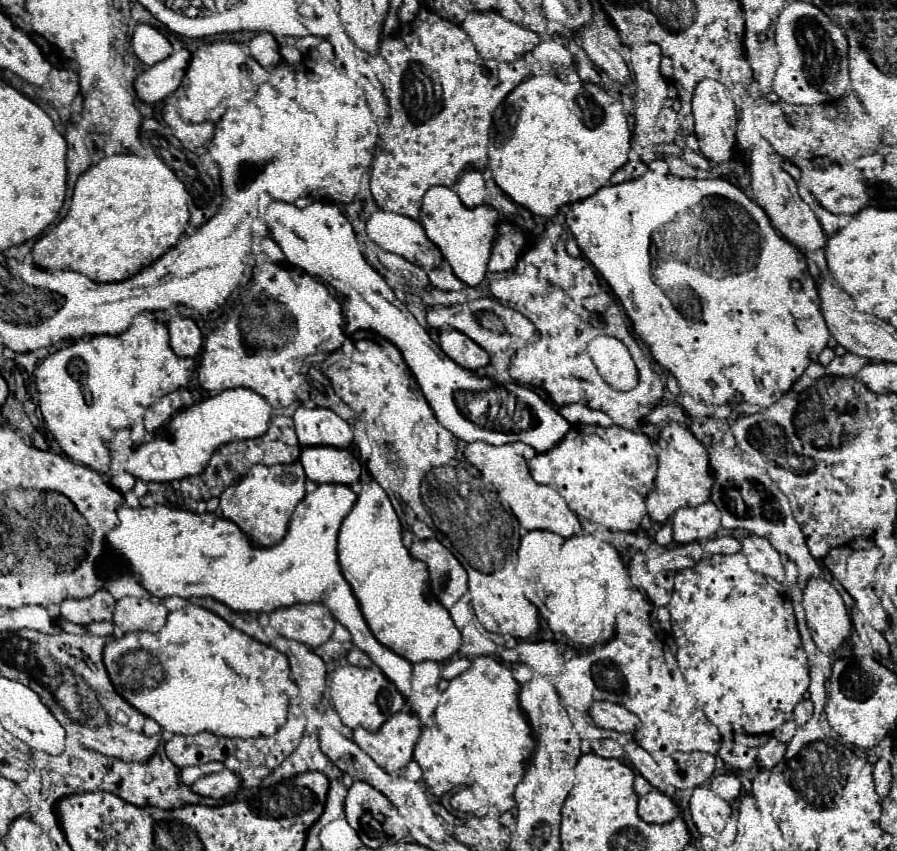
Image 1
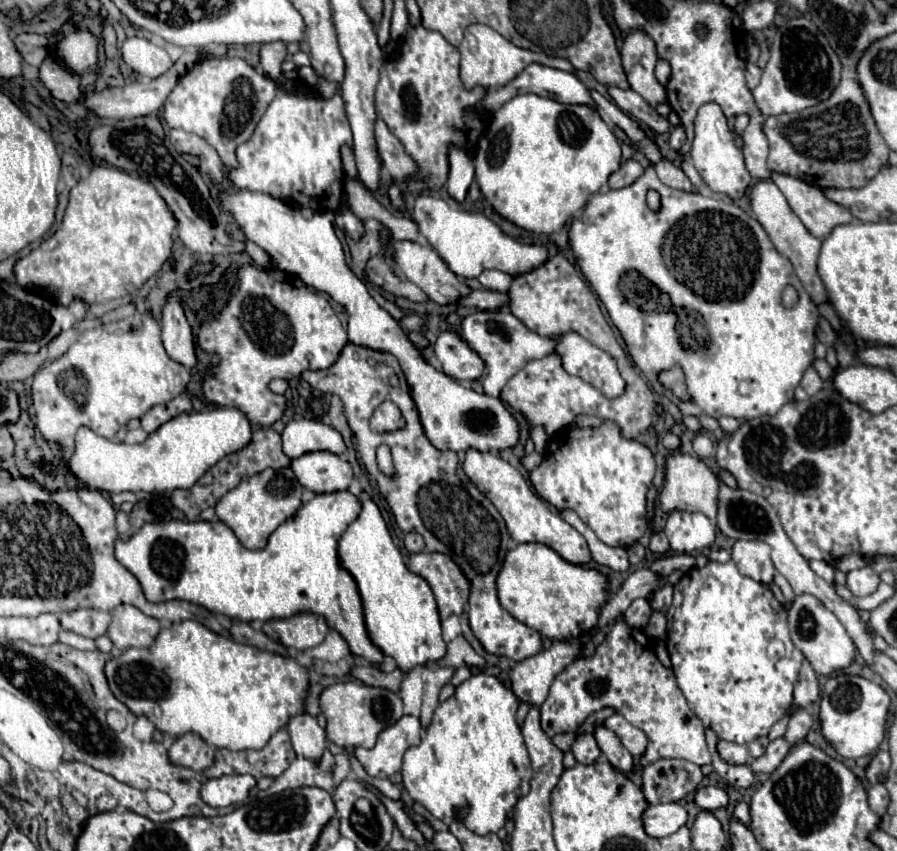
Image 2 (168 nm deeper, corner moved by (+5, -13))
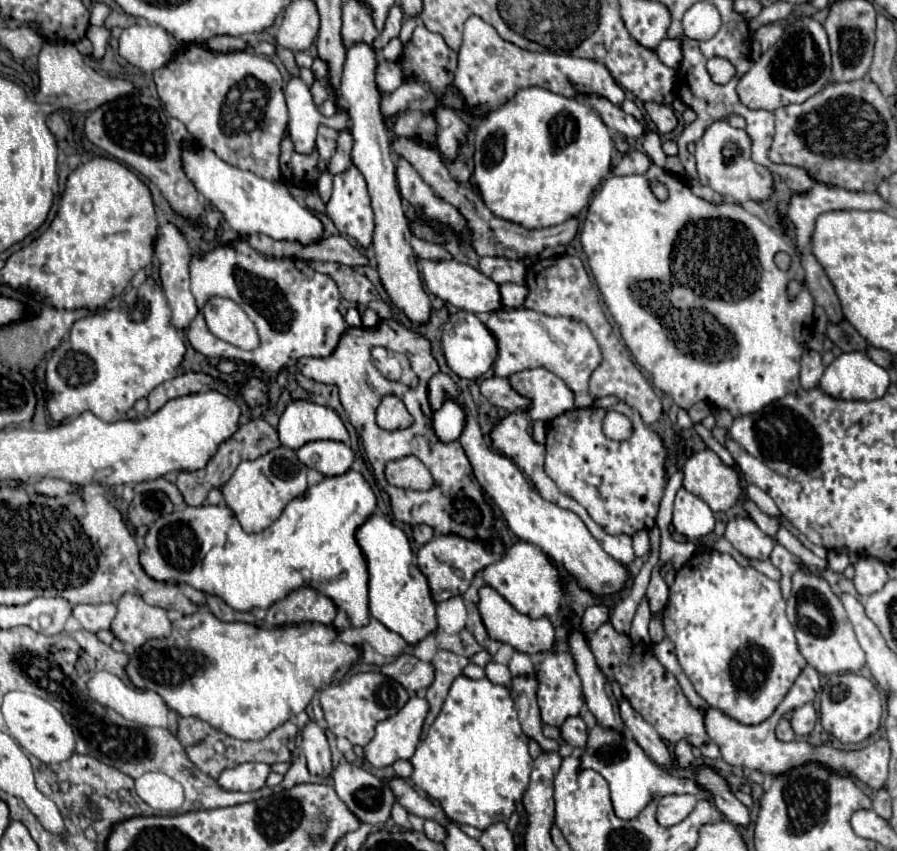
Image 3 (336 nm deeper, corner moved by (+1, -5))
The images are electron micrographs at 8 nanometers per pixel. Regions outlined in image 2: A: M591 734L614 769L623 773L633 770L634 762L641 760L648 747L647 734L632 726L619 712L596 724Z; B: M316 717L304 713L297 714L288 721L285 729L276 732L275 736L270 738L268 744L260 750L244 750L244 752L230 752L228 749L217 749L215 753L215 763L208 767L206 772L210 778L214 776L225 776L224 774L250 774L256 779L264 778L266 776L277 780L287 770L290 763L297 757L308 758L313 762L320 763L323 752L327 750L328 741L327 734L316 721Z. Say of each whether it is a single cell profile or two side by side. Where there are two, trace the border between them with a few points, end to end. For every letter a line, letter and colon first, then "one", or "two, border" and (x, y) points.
A: two, border (603, 722), (615, 733), (634, 761)
B: two, border (286, 728), (290, 743), (297, 756)

